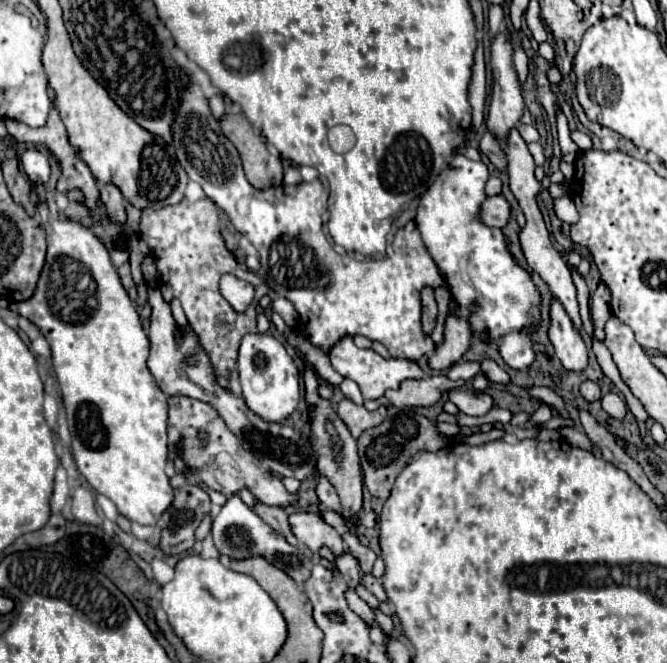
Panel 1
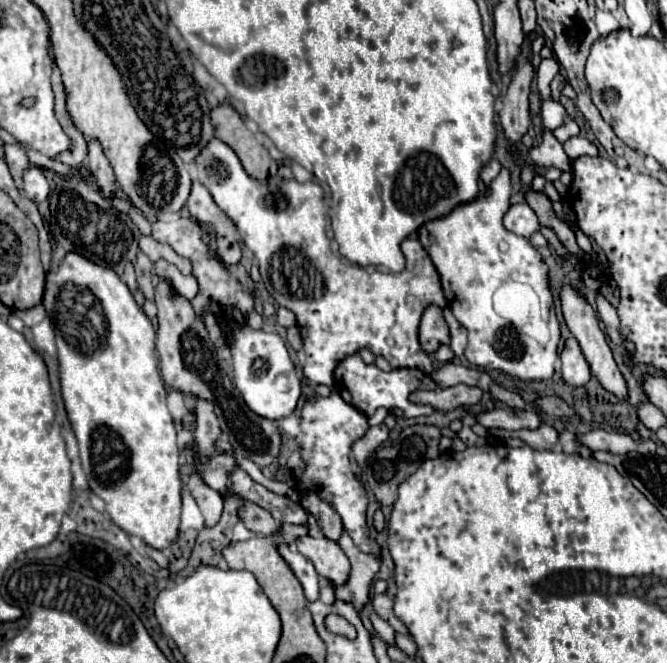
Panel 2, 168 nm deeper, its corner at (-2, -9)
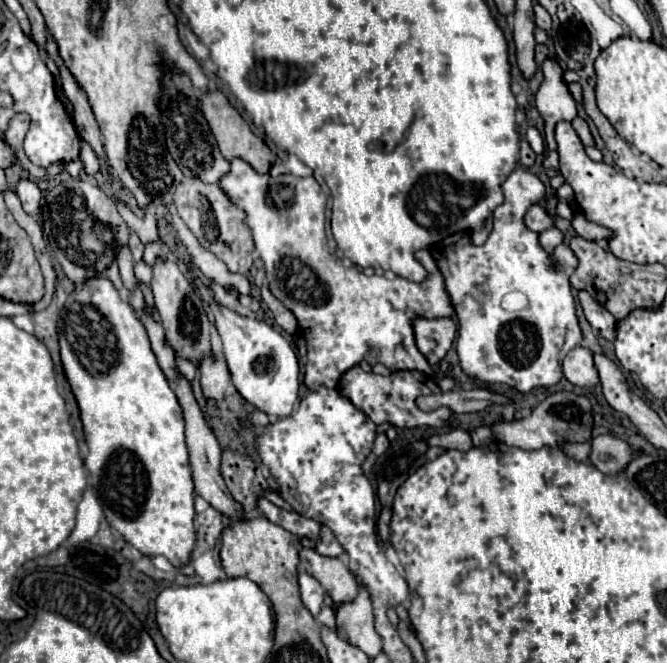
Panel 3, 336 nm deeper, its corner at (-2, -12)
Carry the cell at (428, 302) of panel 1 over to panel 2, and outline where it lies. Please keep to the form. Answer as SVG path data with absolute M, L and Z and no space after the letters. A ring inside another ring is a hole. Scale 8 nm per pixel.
M428 306L421 318L418 337L420 345L428 355L434 355L440 345L450 343L450 331L441 308Z

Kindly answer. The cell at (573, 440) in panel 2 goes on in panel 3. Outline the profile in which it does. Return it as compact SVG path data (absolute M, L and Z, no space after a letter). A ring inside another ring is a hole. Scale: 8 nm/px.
M596 436L590 446L590 462L606 474L618 474L630 462L632 448L624 440L614 436Z

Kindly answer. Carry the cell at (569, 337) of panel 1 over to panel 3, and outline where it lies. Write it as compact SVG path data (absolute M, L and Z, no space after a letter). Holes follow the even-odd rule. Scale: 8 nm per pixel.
M576 346L564 358L564 376L574 386L586 388L598 384L598 372L592 362L592 352L588 348Z

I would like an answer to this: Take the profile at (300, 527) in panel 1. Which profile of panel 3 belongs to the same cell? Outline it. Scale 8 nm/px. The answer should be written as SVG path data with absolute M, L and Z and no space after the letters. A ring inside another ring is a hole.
M314 548L300 550L300 568L312 574L332 596L336 604L354 600L358 594L358 582L350 568L342 564L340 558L318 556Z

